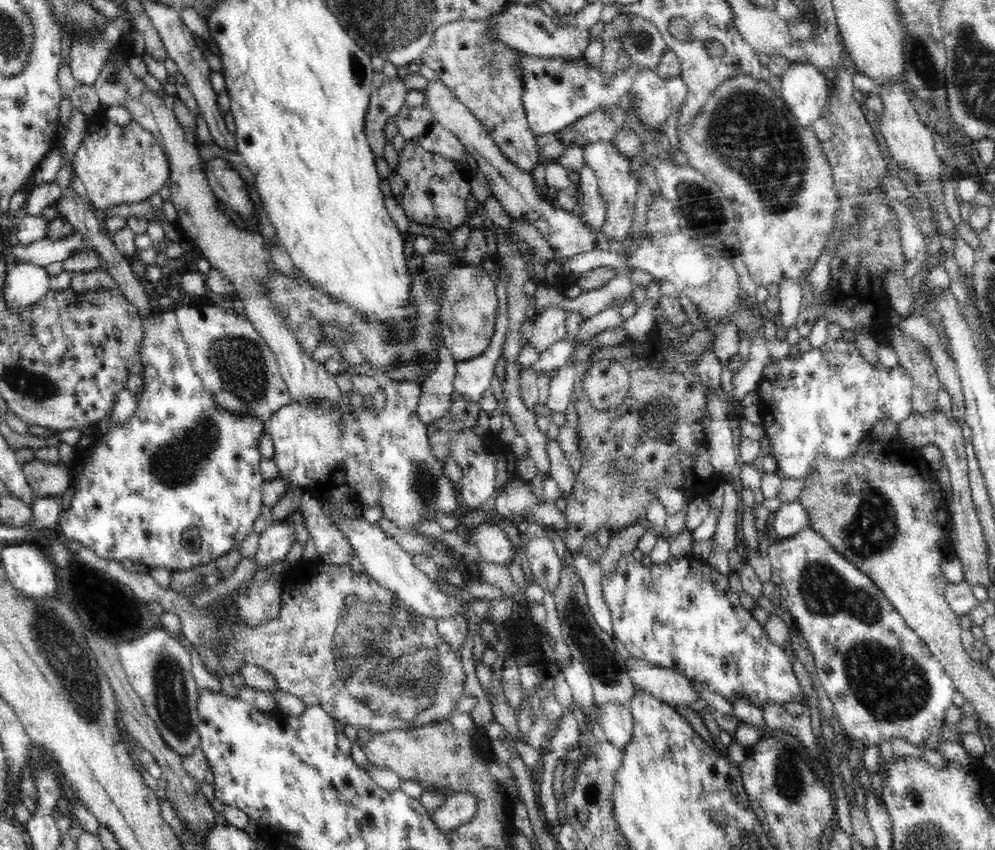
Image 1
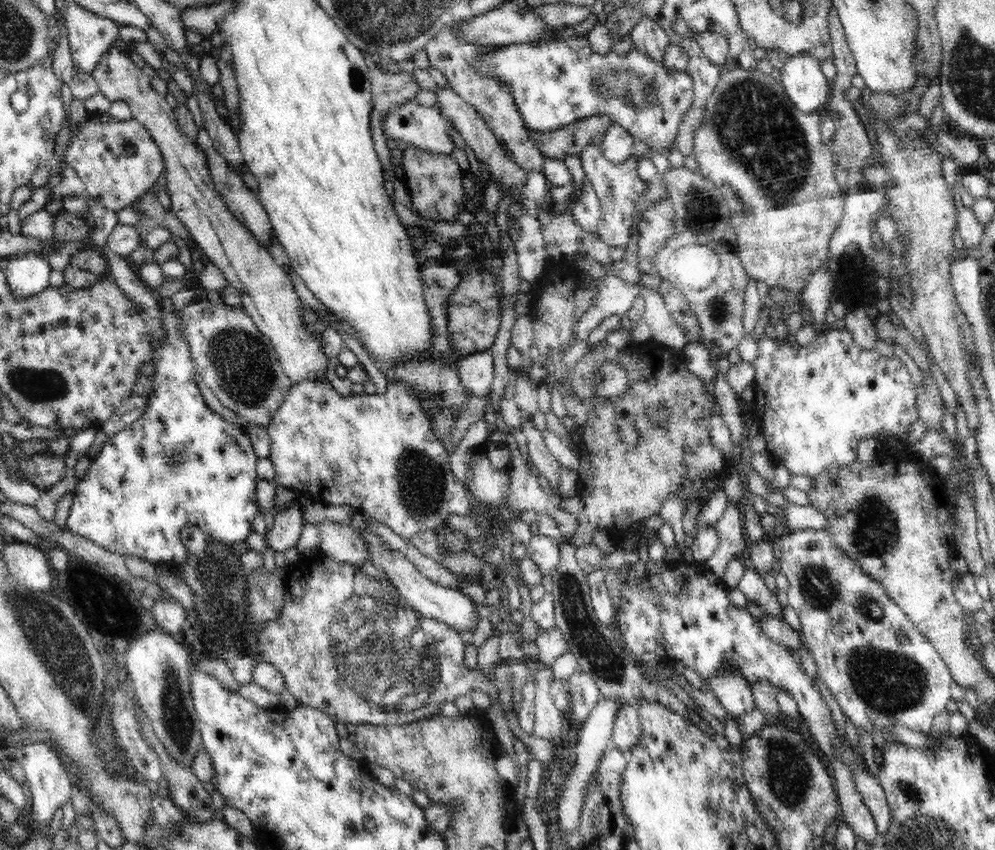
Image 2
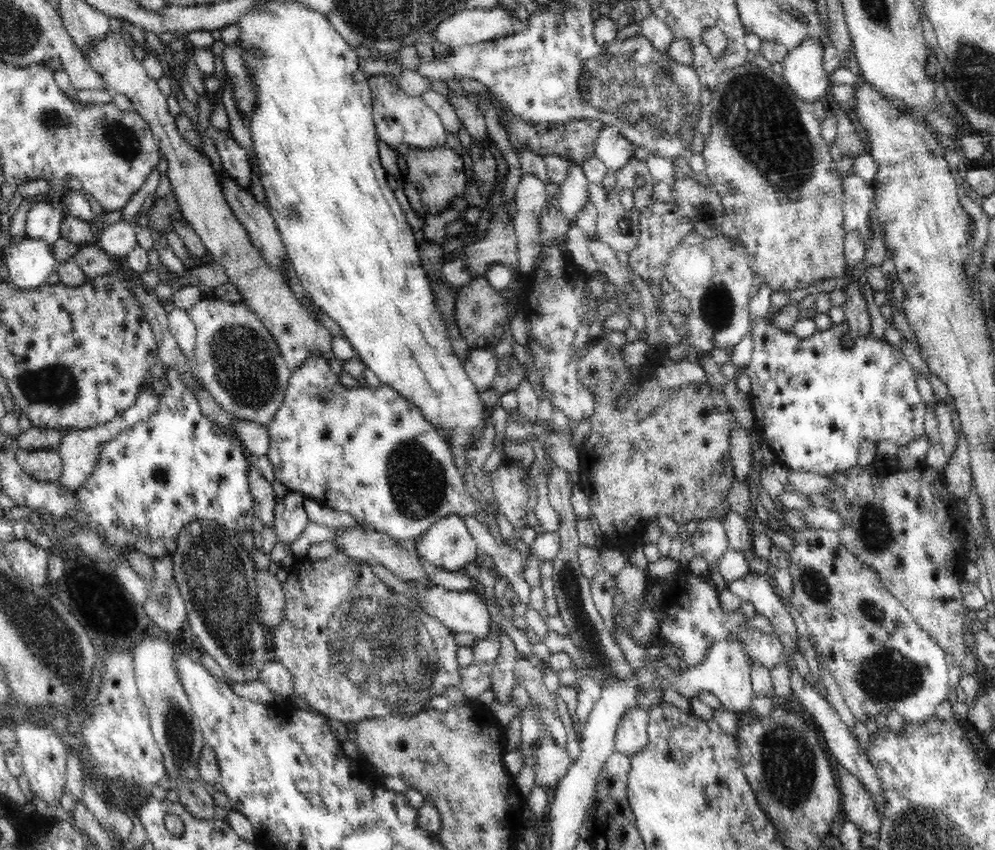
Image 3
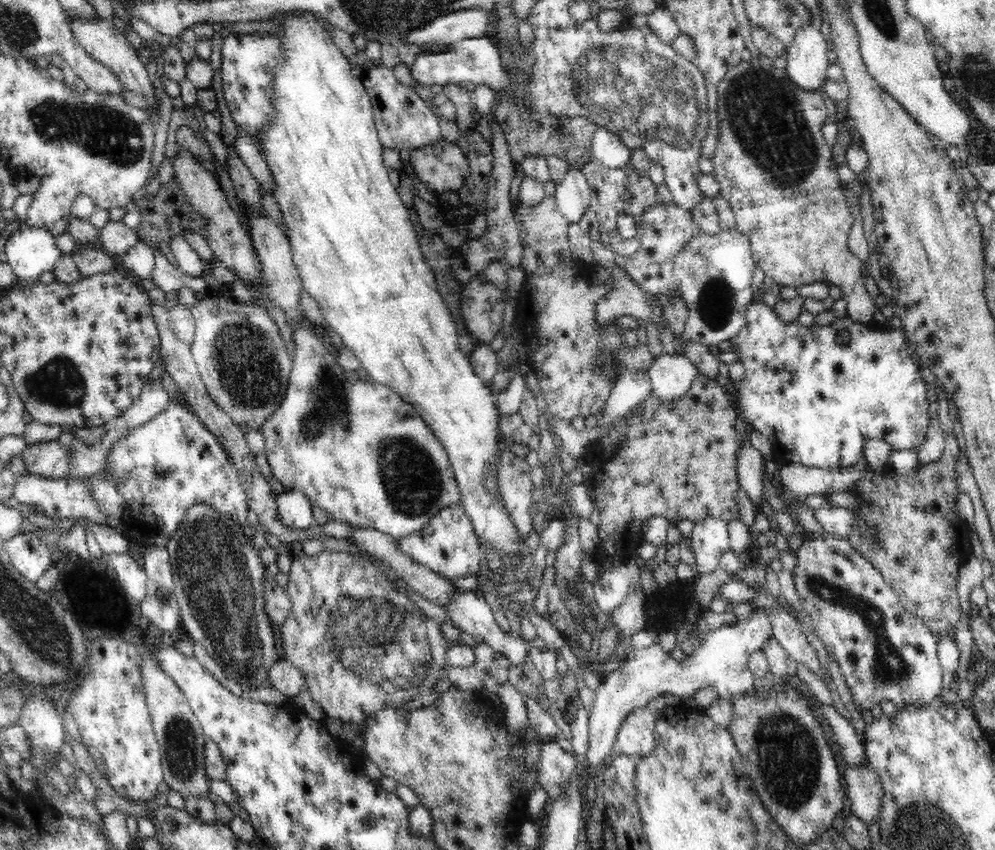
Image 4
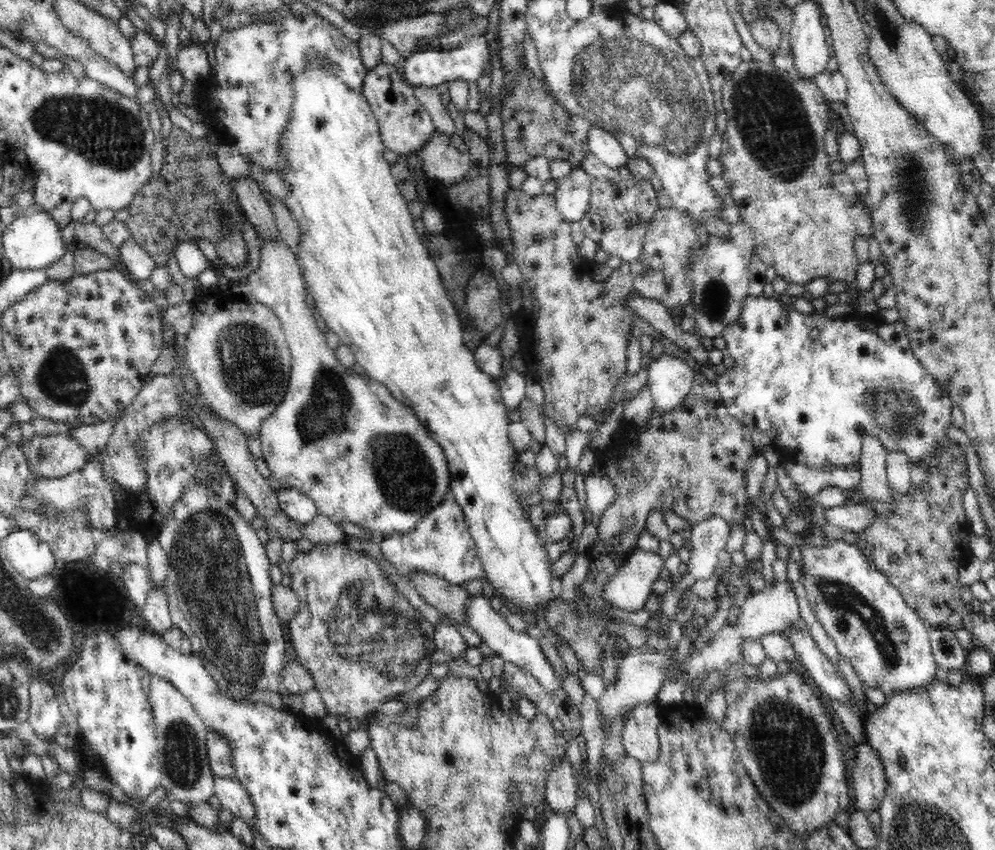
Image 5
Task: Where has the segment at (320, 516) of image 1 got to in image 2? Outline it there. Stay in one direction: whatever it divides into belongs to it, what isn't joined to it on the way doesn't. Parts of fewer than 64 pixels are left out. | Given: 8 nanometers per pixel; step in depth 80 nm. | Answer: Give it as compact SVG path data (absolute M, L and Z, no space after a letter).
M326 520L318 524L318 529L321 535L316 550L321 556L353 565L368 562L368 545L349 524L335 524Z

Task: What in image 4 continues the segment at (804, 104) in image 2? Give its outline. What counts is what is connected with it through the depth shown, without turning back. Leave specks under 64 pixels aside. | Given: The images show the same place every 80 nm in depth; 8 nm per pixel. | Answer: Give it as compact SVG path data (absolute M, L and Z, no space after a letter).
M812 19L799 28L794 35L794 45L788 48L784 73L802 91L816 92L827 76L830 42Z

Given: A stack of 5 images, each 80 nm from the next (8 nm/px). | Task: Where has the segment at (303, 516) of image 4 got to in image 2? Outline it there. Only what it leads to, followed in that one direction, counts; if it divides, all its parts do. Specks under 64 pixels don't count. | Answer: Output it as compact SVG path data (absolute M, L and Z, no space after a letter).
M294 500L286 508L276 511L272 528L266 532L264 546L269 545L273 554L284 552L298 543L304 526L302 506Z

